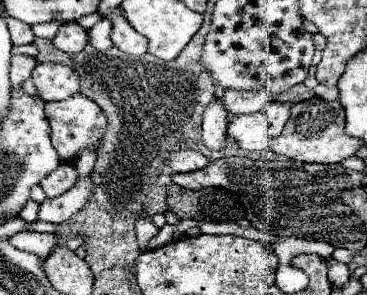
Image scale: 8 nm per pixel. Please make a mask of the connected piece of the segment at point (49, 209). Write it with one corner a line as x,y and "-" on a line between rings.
88,177
88,179
80,181
76,187
72,187
70,191
66,191
64,195
46,199
40,205
38,221
58,225
58,223
70,219
74,213
78,213
84,207
84,203
90,199
90,193
92,193
92,185
90,185
90,177

